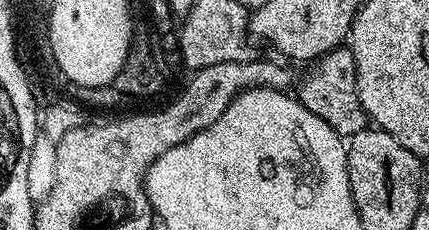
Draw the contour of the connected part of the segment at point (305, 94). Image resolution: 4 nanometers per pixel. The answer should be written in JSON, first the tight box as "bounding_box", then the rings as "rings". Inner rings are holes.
{"bounding_box":[296,47,368,139],"rings":[[[339,47],[324,54],[309,69],[310,74],[296,90],[296,96],[302,105],[308,107],[312,115],[320,115],[320,119],[324,119],[324,123],[328,123],[328,127],[332,127],[332,131],[336,131],[344,139],[349,139],[361,129],[367,128],[368,118],[360,103],[356,87],[356,63],[350,48]]]}

